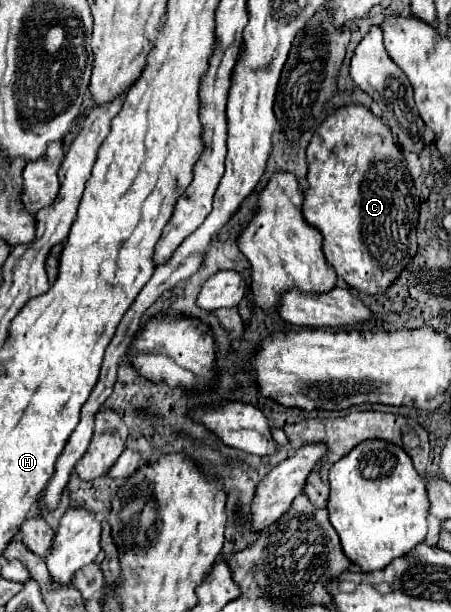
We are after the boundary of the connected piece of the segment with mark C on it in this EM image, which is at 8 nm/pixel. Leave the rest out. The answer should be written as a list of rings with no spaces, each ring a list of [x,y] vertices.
[[[362,104],[340,106],[316,128],[306,156],[308,190],[302,214],[324,236],[328,264],[364,294],[386,292],[418,250],[418,198],[390,128]]]

